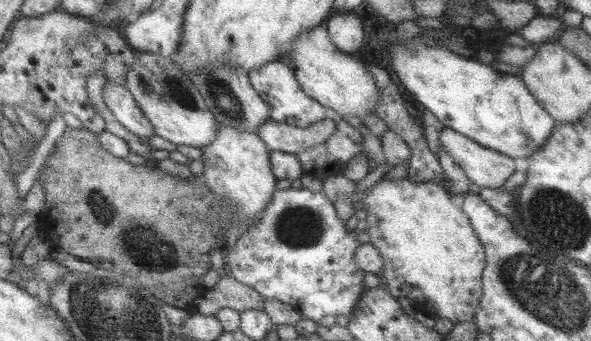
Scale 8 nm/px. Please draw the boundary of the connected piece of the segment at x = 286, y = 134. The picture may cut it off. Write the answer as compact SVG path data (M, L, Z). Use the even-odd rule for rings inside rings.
M268 118L262 122L256 135L269 151L278 150L295 155L306 148L313 148L325 142L332 135L334 126L335 123L329 119L312 122L311 125L301 128Z

